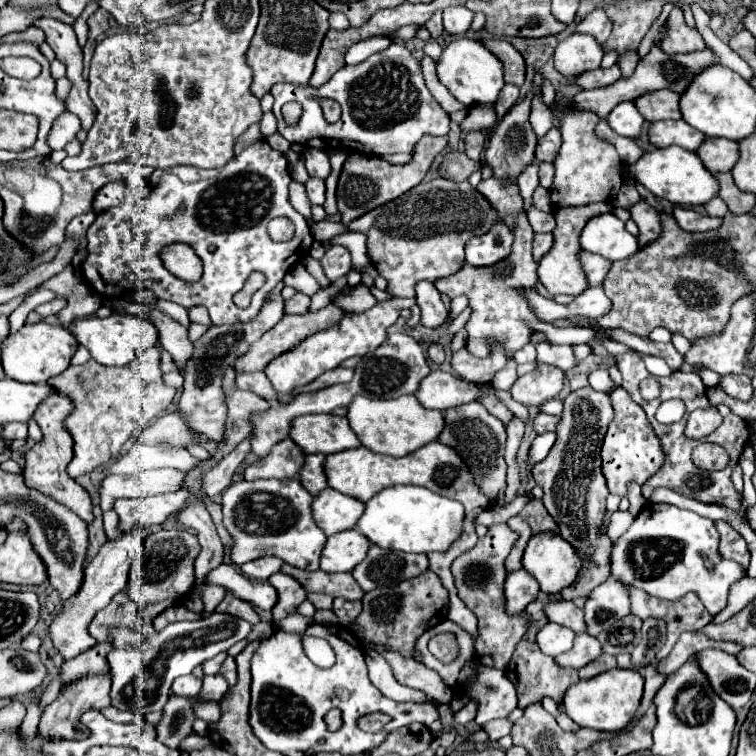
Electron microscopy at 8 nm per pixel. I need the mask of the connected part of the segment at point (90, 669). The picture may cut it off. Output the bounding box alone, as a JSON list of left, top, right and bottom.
[61,642,111,684]

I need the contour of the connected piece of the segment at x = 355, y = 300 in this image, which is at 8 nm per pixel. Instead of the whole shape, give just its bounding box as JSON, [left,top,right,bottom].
[333,284,372,312]

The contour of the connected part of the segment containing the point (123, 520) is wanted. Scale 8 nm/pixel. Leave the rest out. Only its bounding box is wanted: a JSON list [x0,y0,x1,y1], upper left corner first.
[113,490,191,534]

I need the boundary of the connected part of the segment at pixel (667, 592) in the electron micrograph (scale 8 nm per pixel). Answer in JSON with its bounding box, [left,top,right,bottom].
[611,504,745,616]

